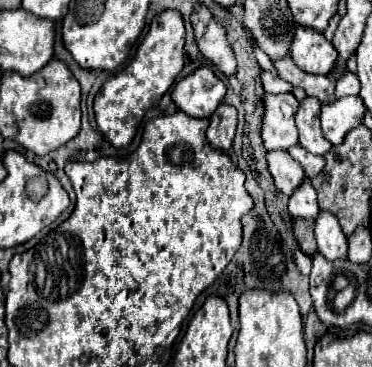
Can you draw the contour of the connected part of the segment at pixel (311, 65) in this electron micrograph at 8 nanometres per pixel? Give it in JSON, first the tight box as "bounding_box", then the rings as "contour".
{"bounding_box":[291,26,339,76],"contour":[[[301,26],[295,30],[291,58],[301,70],[307,70],[307,74],[329,76],[335,68],[337,56],[339,54],[335,54],[333,44],[327,42],[323,34]]]}

